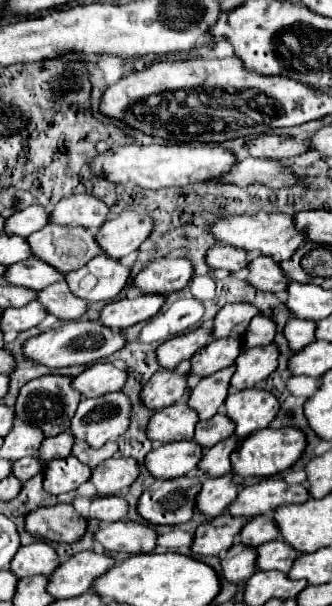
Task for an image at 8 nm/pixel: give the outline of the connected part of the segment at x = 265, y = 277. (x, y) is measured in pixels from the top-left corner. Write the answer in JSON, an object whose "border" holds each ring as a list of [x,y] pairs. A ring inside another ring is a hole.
{"border":[[[261,256],[253,258],[247,268],[249,268],[247,280],[259,290],[281,294],[285,292],[285,286],[289,286],[289,278],[281,274],[281,266],[273,262],[273,258],[261,258]]]}

